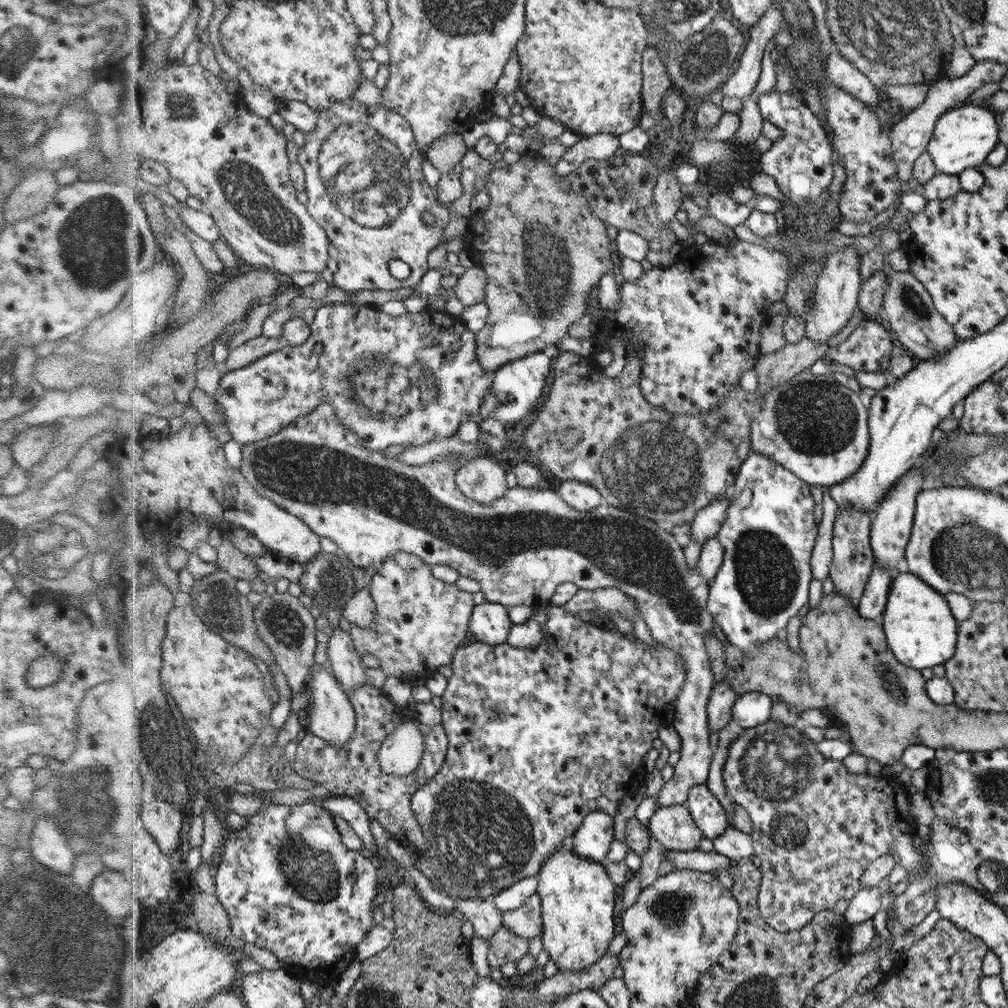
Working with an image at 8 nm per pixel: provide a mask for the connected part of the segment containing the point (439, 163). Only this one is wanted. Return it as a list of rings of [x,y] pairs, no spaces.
[[[452,133],[440,137],[423,153],[435,167],[439,168],[443,175],[454,170],[454,165],[461,162],[467,149],[462,135]]]

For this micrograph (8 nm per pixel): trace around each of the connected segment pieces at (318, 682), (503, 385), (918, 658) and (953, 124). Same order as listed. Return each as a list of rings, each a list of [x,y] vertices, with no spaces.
[[[318,664],[308,680],[311,690],[311,705],[308,708],[309,724],[304,732],[310,732],[323,738],[325,746],[343,748],[354,740],[359,729],[358,711],[352,702],[351,695],[343,688],[330,666]]]
[[[544,351],[535,352],[508,362],[504,366],[500,366],[498,370],[492,374],[493,391],[499,398],[499,408],[488,417],[482,417],[479,414],[466,414],[466,419],[479,424],[484,418],[493,418],[500,420],[505,426],[509,427],[512,424],[518,423],[523,418],[530,414],[530,410],[536,406],[538,398],[542,396],[542,390],[546,386],[546,376],[550,372],[550,358],[544,354]]]
[[[897,572],[889,592],[887,608],[880,621],[887,635],[888,645],[900,662],[912,669],[922,670],[942,665],[955,654],[959,622],[943,593],[924,583],[918,575]]]
[[[965,105],[938,117],[926,151],[940,173],[959,175],[966,168],[978,169],[986,156],[990,156],[996,142],[998,122],[994,114],[978,106]]]

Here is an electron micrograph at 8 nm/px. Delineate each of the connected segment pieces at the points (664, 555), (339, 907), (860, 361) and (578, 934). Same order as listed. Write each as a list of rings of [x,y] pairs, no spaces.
[[[322,403],[314,413],[303,416],[296,421],[294,425],[290,425],[286,430],[276,434],[267,440],[246,445],[244,448],[245,461],[241,467],[241,471],[249,478],[249,481],[254,485],[264,496],[271,498],[286,510],[289,510],[293,515],[299,516],[307,521],[308,526],[312,527],[321,537],[333,538],[334,542],[339,544],[354,562],[357,567],[363,567],[372,572],[397,552],[409,552],[415,554],[418,558],[422,558],[424,562],[430,563],[432,566],[444,564],[450,568],[457,570],[462,577],[468,577],[480,583],[481,591],[484,593],[486,600],[491,603],[500,603],[507,607],[525,606],[537,608],[548,608],[552,606],[551,597],[554,596],[555,590],[564,583],[573,583],[579,590],[596,590],[598,588],[616,588],[620,589],[629,598],[635,600],[637,609],[641,612],[641,619],[648,625],[650,634],[657,642],[664,643],[668,648],[674,649],[680,657],[685,660],[687,666],[687,681],[684,683],[679,696],[679,701],[676,702],[676,720],[673,722],[673,727],[679,734],[681,739],[680,759],[674,768],[674,776],[669,782],[662,786],[660,793],[656,795],[656,803],[658,807],[668,807],[671,805],[686,804],[688,792],[698,784],[704,784],[708,779],[708,769],[713,750],[708,745],[710,730],[708,728],[708,711],[707,704],[713,692],[714,674],[710,669],[710,658],[708,650],[706,650],[706,634],[711,632],[714,636],[722,639],[720,632],[717,630],[714,615],[708,610],[708,597],[711,594],[711,581],[704,579],[700,574],[698,567],[691,568],[684,557],[683,544],[680,538],[673,536],[667,528],[662,529],[656,525],[656,521],[643,517],[635,512],[624,511],[618,507],[605,504],[599,506],[598,509],[591,511],[574,510],[558,491],[551,489],[541,490],[538,488],[529,489],[522,487],[514,487],[508,489],[505,495],[498,500],[494,500],[488,504],[478,504],[470,499],[459,489],[455,481],[455,474],[460,467],[458,460],[451,461],[446,457],[438,456],[432,461],[426,462],[419,466],[408,465],[399,461],[396,456],[388,458],[383,451],[375,451],[364,446],[360,436],[354,430],[348,430],[349,426],[343,425],[340,420],[337,408],[332,403]]]
[[[308,801],[304,805],[294,804],[270,804],[264,806],[261,812],[248,818],[248,826],[244,829],[231,830],[226,847],[222,849],[221,856],[214,868],[213,878],[216,881],[216,891],[219,899],[224,903],[226,911],[231,917],[231,926],[234,937],[241,938],[244,941],[253,942],[259,947],[266,948],[273,952],[282,966],[287,971],[302,978],[312,981],[318,985],[334,987],[339,984],[345,972],[358,958],[358,948],[360,944],[368,938],[368,934],[374,928],[374,902],[382,900],[380,885],[380,862],[376,857],[370,856],[366,851],[351,850],[343,842],[343,834],[336,825],[336,816],[332,811],[324,807],[324,801]]]
[[[865,319],[839,346],[828,350],[830,360],[845,365],[854,372],[885,373],[892,352],[892,336],[877,320]]]
[[[569,842],[556,849],[556,852],[543,864],[537,876],[539,878],[537,893],[542,898],[543,918],[543,932],[540,937],[543,949],[550,956],[549,960],[553,960],[561,972],[590,969],[602,956],[606,955],[608,946],[614,938],[614,918],[612,918],[612,912],[616,908],[614,881],[603,864],[582,859],[577,852],[574,852]]]

